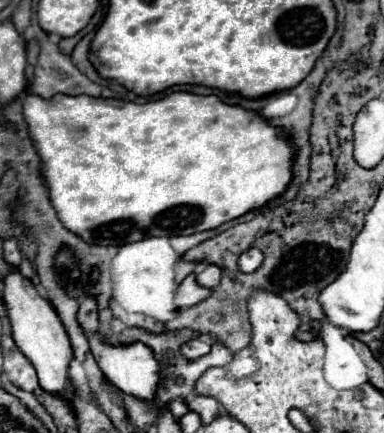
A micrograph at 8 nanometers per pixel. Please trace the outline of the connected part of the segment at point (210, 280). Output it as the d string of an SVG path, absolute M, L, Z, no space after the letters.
M206 265L204 269L200 269L196 273L196 283L202 287L208 287L208 289L214 289L220 281L220 275L222 275L222 271L216 265Z

